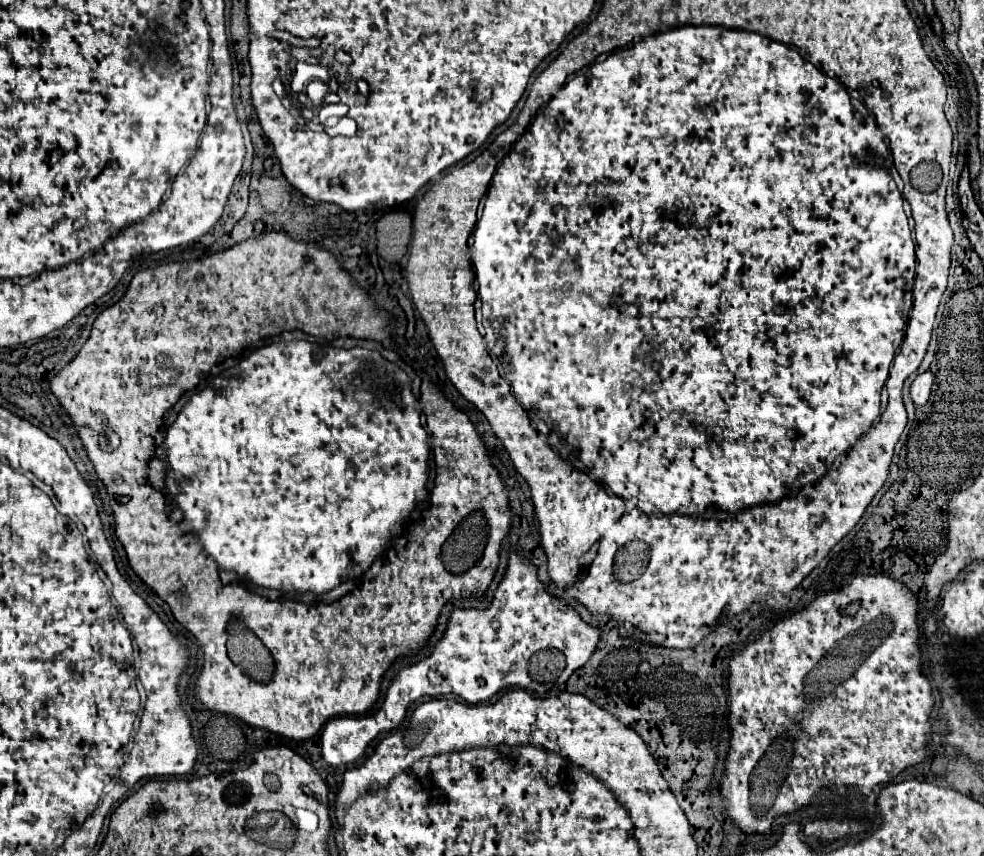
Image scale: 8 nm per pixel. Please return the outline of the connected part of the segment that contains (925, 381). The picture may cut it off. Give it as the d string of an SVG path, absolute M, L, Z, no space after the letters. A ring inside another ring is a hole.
M929 371L915 377L915 381L911 383L911 401L915 403L915 407L921 407L927 403L931 387L933 387L933 375Z

